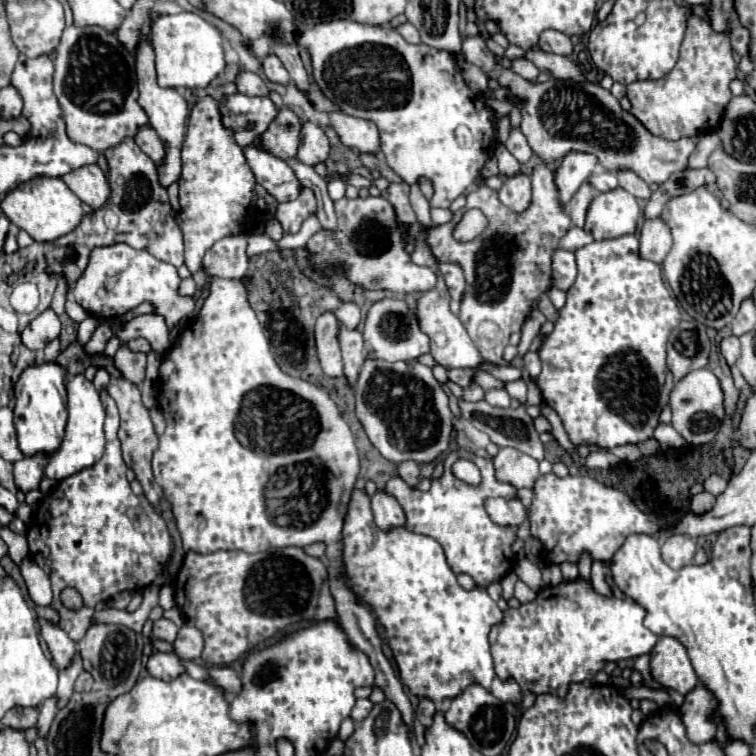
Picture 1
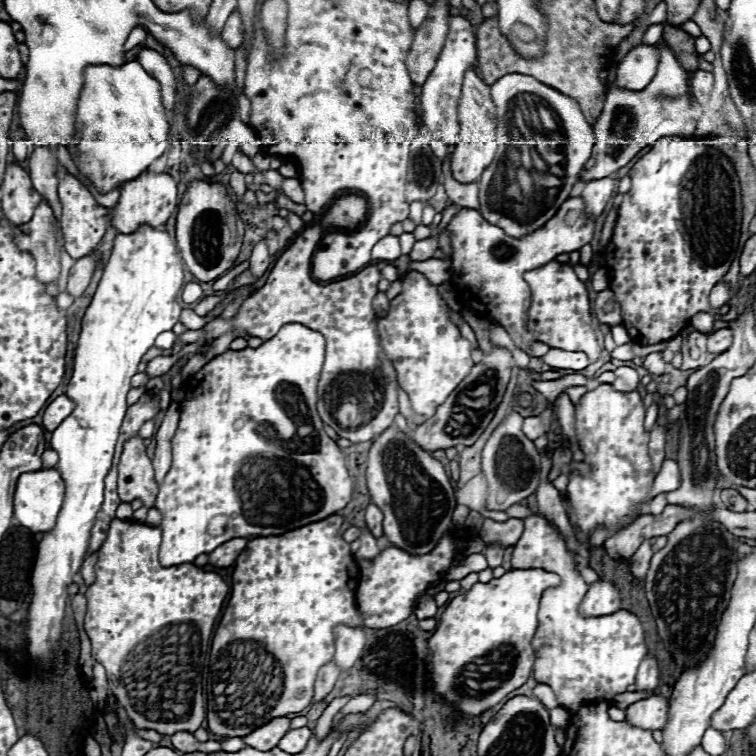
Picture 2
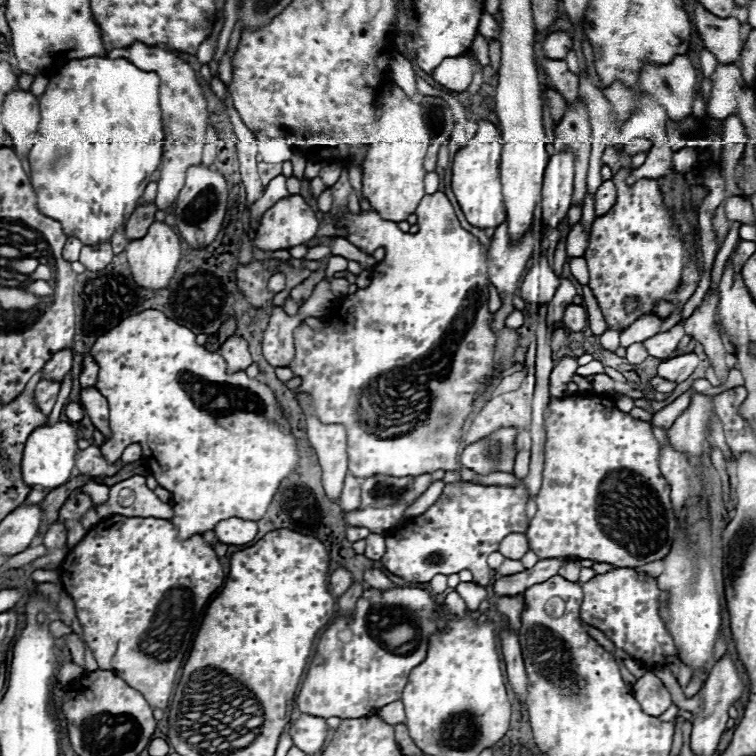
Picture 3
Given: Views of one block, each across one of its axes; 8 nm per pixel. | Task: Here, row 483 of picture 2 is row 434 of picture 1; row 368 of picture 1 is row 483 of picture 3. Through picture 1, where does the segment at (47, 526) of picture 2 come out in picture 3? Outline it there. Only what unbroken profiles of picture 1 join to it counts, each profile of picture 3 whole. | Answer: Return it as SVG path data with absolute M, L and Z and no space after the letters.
M58 422L54 426L40 426L30 434L26 448L24 448L24 458L22 458L22 478L24 482L34 488L40 486L44 490L54 490L70 480L70 472L74 468L74 454L78 450L76 446L76 430L68 422Z

